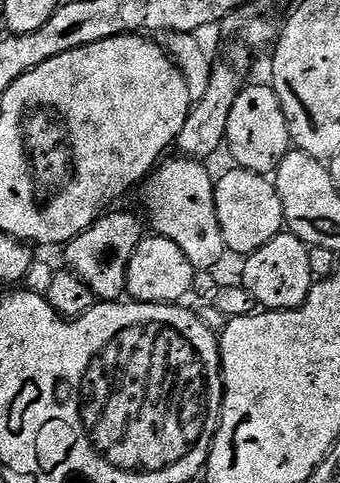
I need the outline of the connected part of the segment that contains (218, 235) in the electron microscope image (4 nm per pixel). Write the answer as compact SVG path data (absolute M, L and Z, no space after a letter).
M188 157L176 158L166 158L144 180L145 211L149 214L149 223L156 234L175 241L175 245L187 253L187 261L191 261L195 269L216 268L216 263L227 255L227 248L215 213L214 176L209 176L204 162Z

